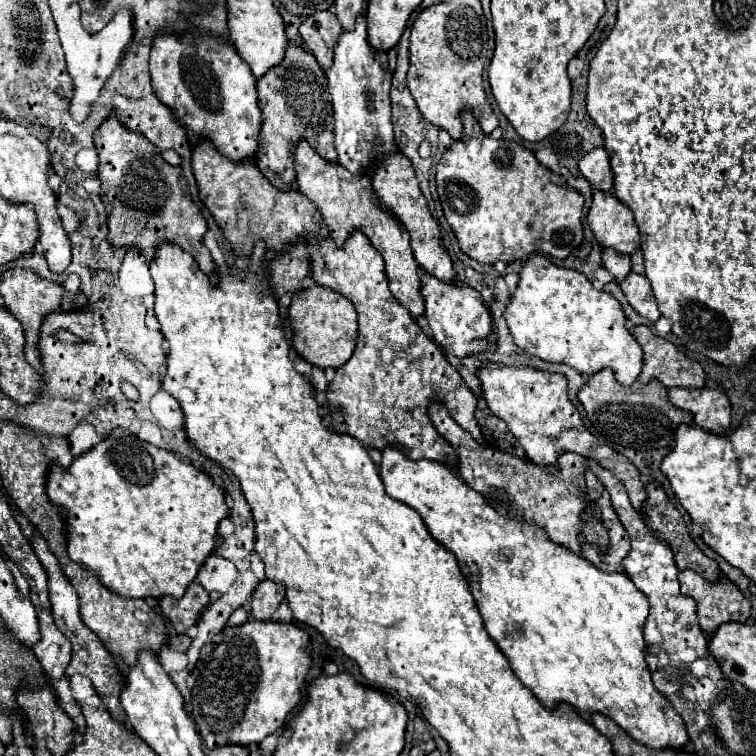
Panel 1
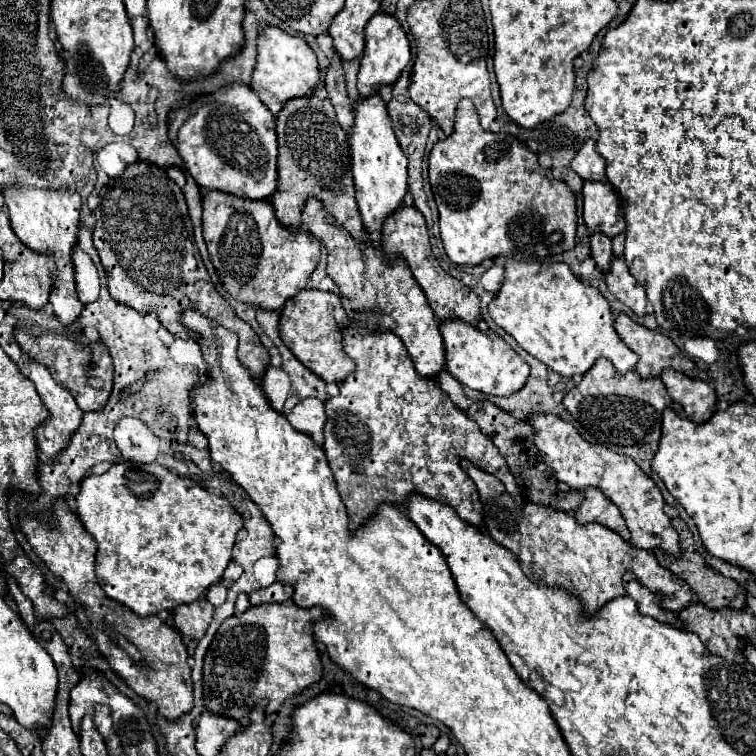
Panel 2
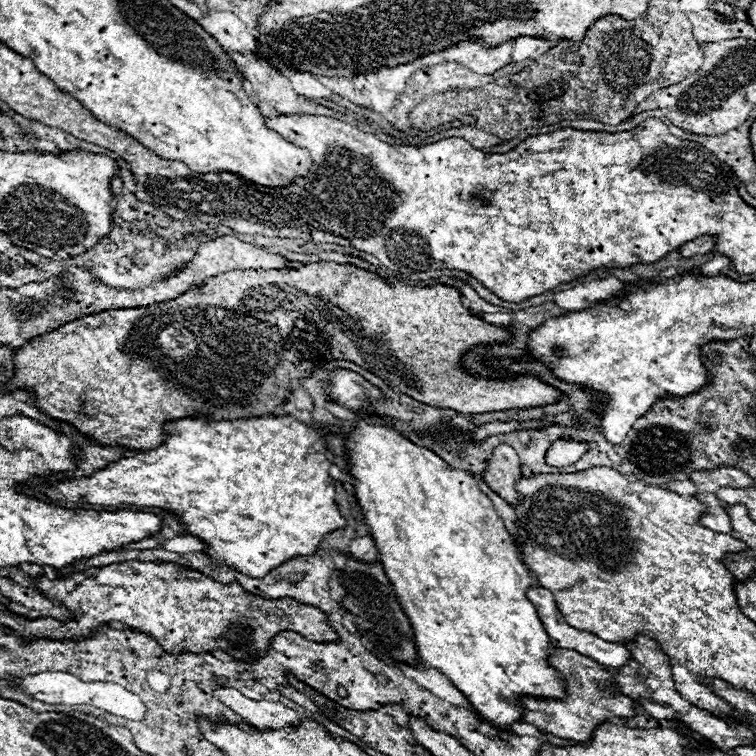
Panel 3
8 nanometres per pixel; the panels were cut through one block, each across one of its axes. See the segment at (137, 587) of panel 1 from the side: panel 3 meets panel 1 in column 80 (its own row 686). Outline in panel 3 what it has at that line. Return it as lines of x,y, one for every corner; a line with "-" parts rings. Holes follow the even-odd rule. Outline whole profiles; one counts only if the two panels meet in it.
334,370
332,372
332,382
330,382
330,396
336,404
352,410
356,414
356,422
354,422
354,430
350,432
350,440
356,442
350,458
354,462
352,466
352,485
355,489
356,498
358,498
358,504
360,508
364,510
364,518
366,518
366,524
370,526
370,532
372,532
372,538
376,540
376,548
382,556
382,566
384,566
384,572
388,574
388,580
392,582
394,586
394,592
398,596
398,602
404,610
404,614
408,614
408,620
412,624
412,630
414,630
414,640
416,640
416,654
420,658
420,662
426,666
426,668
436,668
438,672
442,672
444,676
448,676
448,680
470,700
472,708
476,710
476,714
480,716
482,722
488,722
490,726
494,726
498,732
510,732
510,724
514,722
522,722
524,714
526,714
526,708
522,702
518,702
520,696
536,696
536,698
554,698
554,700
560,700
566,696
566,682
562,680
560,672
554,670
550,664
548,664
548,656
550,656
550,638
544,630
544,624
540,622
538,618
538,612
536,608
530,604
526,592
528,588
532,586
532,578
530,578
530,570
528,566
520,560
518,556
518,548
512,540
512,536
508,534
506,526
504,526
504,520
498,516
492,500
478,488
478,480
472,478
470,472
466,470
458,470
458,468
452,468
448,466
440,456
436,456
432,450
428,448
422,448
422,446
416,446
414,442
406,440
404,436
400,436
398,432
394,432
392,428
388,426
382,426
382,424
370,424
366,418
368,418
368,412
364,412
364,404
366,402
372,402
376,398
380,398
380,390
374,388
370,382
366,382
360,374
356,372
350,372
350,370

